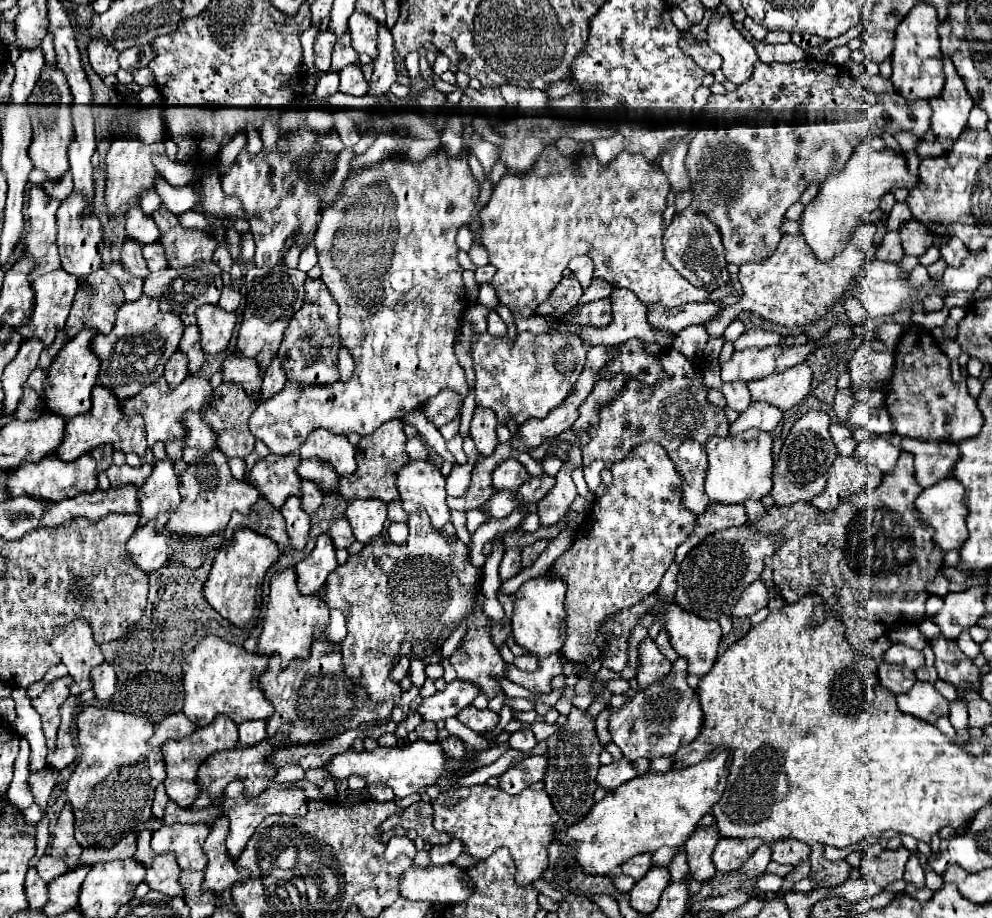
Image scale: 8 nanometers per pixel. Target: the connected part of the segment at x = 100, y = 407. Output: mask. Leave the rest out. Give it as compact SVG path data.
M96 385L92 389L92 409L88 413L84 413L84 415L76 415L76 417L66 421L64 439L62 439L60 447L54 451L54 455L58 459L72 461L72 459L78 459L80 455L92 451L94 447L104 445L104 443L114 445L114 451L122 451L124 455L126 453L136 453L138 457L144 457L144 453L148 449L148 445L146 445L146 429L144 429L142 415L132 415L128 419L122 413L122 407L116 401L116 397L108 389Z

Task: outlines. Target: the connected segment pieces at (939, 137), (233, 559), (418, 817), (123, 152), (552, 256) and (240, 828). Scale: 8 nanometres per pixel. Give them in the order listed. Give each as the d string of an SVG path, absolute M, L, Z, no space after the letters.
M944 57L946 85L940 97L930 101L932 107L932 133L938 143L950 147L968 123L968 113L974 107L972 97L968 95L964 81L956 73L954 63Z
M238 529L230 541L224 541L216 553L210 577L204 585L206 601L232 625L250 629L256 625L256 593L258 585L264 583L268 569L278 561L280 549L272 539L256 535L252 529Z
M414 803L408 809L404 809L402 815L390 817L390 828L387 827L387 821L380 826L381 833L392 829L392 825L400 825L406 830L415 830L418 836L422 837L430 845L444 845L450 841L448 833L438 833L432 827L432 805L430 803Z
M120 139L110 145L110 151L106 155L106 205L108 213L114 213L120 205L128 203L128 199L136 199L144 189L152 187L154 179L154 165L152 155L164 153L164 143L152 143L146 145L136 139Z
M548 145L530 173L506 173L494 187L488 205L478 215L482 247L488 251L490 265L496 267L496 275L490 285L496 289L498 301L512 313L530 317L562 281L562 271L576 255L590 257L600 279L610 281L612 287L630 289L642 303L678 307L684 303L706 301L710 293L688 283L664 259L662 213L666 209L668 191L670 187L664 173L654 163L648 163L642 155L624 151L612 163L602 167L594 155L590 155L588 163L580 155L564 157L554 145Z
M236 779L236 781L228 783L228 789L224 791L222 811L224 811L224 817L230 819L230 833L228 833L228 839L226 839L228 857L232 861L236 861L240 857L240 853L244 851L248 839L254 835L256 827L268 815L274 815L274 813L280 815L280 813L284 813L284 815L292 815L292 817L304 817L306 815L306 795L304 795L302 789L288 789L288 787L284 787L284 783L280 783L280 785L272 785L270 789L266 789L256 799L246 799L244 797L244 785Z

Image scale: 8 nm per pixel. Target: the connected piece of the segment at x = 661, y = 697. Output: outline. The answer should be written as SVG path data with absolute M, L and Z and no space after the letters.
M680 657L672 663L672 671L664 679L660 679L660 683L652 683L652 687L638 689L636 697L620 709L610 707L608 731L612 735L612 743L622 749L626 759L634 761L640 757L654 759L674 755L682 745L688 745L696 739L704 715L700 709L698 693L688 687L686 677L686 661Z

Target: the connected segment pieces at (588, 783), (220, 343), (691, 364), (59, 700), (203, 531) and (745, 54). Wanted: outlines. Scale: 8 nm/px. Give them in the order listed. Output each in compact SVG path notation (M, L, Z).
M572 709L568 713L568 721L546 739L548 743L548 771L544 777L544 791L550 795L554 809L560 813L562 823L556 827L568 827L584 817L592 809L594 791L596 791L596 773L598 773L598 755L602 751L596 731L594 731L594 717L588 717L582 709Z
M202 305L196 309L198 329L200 329L200 345L206 355L216 355L226 351L234 325L236 313L228 313L218 305Z
M672 347L660 355L660 363L664 369L664 379L660 383L644 385L636 379L630 379L620 393L600 409L598 423L588 427L590 441L586 447L582 447L584 467L588 467L592 459L624 459L638 443L656 441L666 449L668 457L674 459L676 469L680 471L684 509L700 515L710 503L704 491L708 457L704 443L710 435L726 437L728 419L724 409L712 405L706 397L708 387L702 381L702 363L684 357Z
M72 677L54 679L40 697L32 699L32 707L38 711L42 719L42 731L46 737L48 751L54 751L56 747L56 731L60 725L60 705L68 699L70 685L72 685Z
M212 449L204 459L198 459L196 463L182 463L176 461L176 475L180 483L180 495L182 503L172 511L168 527L178 535L212 535L222 533L224 527L230 521L232 511L246 513L260 497L258 489L252 487L246 481L236 481L228 467L228 457L220 449Z
M712 13L712 19L710 19L710 25L706 27L706 33L708 33L708 45L710 49L714 49L720 57L722 57L722 73L728 81L736 83L736 85L742 85L744 81L748 81L752 77L752 71L754 71L754 63L758 61L758 53L756 49L734 29L732 25L732 17L730 15L716 15Z

